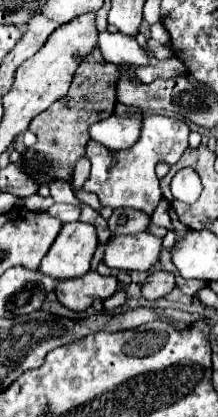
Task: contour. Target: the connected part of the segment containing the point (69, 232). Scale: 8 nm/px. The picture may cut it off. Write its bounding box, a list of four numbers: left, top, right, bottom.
[38,223,98,279]

